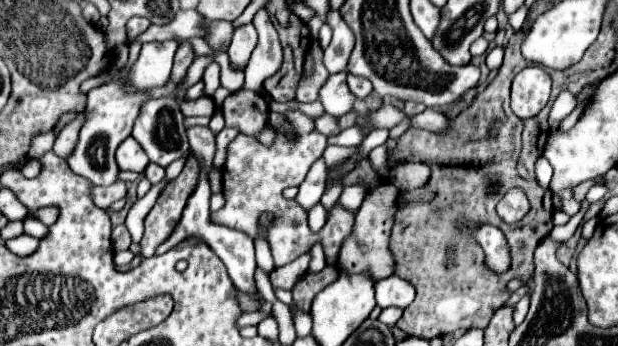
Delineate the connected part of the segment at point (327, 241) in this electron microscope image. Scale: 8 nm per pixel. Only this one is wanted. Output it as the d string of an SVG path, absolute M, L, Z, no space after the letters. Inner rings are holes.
M287 110L283 116L293 128L291 138L277 132L273 144L265 146L251 136L239 134L227 146L227 158L223 164L225 206L217 212L211 212L211 222L219 222L221 226L239 230L255 240L261 230L261 222L259 222L261 214L273 214L273 222L265 232L265 240L269 242L275 268L293 262L301 254L309 252L315 244L323 246L327 266L337 266L341 246L353 232L357 210L347 210L337 202L329 210L325 226L319 232L311 232L307 224L307 212L295 200L283 198L283 190L287 186L299 186L313 162L322 156L327 146L327 137L316 129L313 118L305 116L299 110Z

